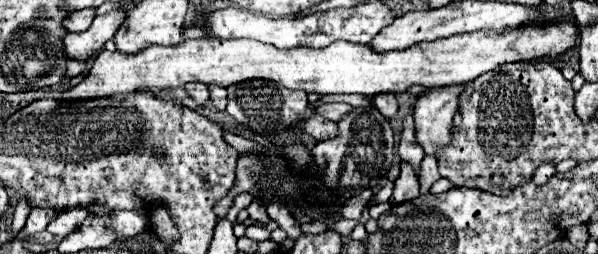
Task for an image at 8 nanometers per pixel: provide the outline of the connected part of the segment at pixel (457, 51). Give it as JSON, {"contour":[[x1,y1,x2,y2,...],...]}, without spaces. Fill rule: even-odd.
{"contour":[[554,22,554,24,530,24,522,26,512,32,492,32,492,30,480,30,470,34,456,34,448,38,438,38,432,42,420,42,406,50,390,50,390,52,378,52,372,46,360,46,360,44,348,44,342,40,332,42,328,48,274,48,268,44,260,44,258,40,218,40,218,38,200,38,200,40,184,40,176,46,156,46,150,44,148,48,142,48,136,54,122,54,122,52,108,52,102,50,96,54,94,64,88,72,88,80,82,80,78,86,62,92,62,100,80,100,80,98,100,98,100,96,112,96,112,94,130,94,138,90,172,90,178,86,184,86,188,82,204,82,204,84,218,84,218,86,232,86,244,80,252,78,264,78,280,82,286,88,292,90,304,90,304,92,316,92,316,94,362,94,368,98,374,98,376,94,386,92,406,92,414,84,422,84,428,88,444,88,444,86,456,86,470,82,478,78,480,74,494,70,498,64,504,62,520,62,520,60,536,60,536,58,554,58,562,54,564,50,572,48,576,42,578,28,574,22]]}

